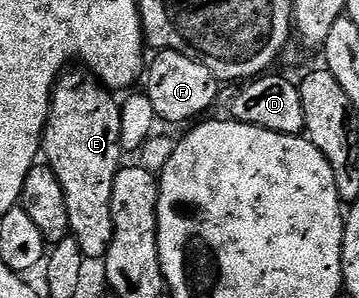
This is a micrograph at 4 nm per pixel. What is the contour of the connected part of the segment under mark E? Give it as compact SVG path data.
M63 72L50 94L50 114L46 120L46 129L42 132L41 152L44 154L45 164L50 165L52 171L60 181L64 191L64 200L68 209L69 236L75 237L80 243L83 258L101 262L106 256L108 247L114 242L114 228L112 227L112 183L116 183L118 170L123 168L124 154L120 143L120 111L119 98L107 89L93 73Z

